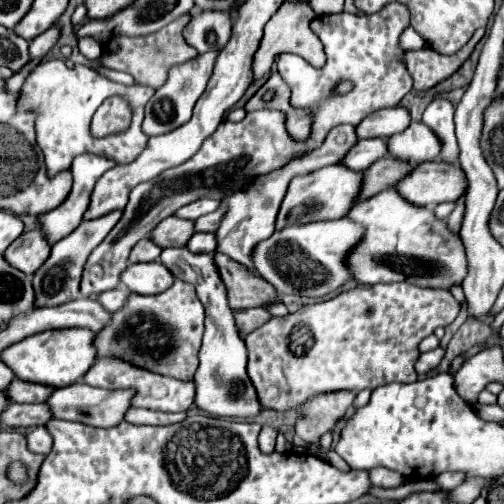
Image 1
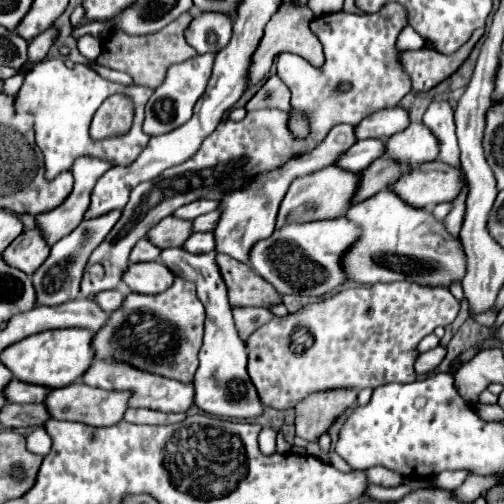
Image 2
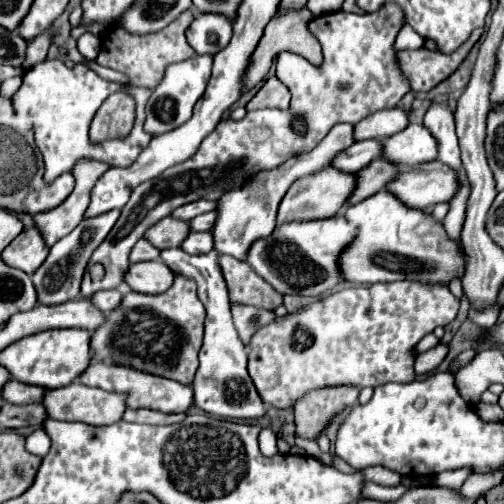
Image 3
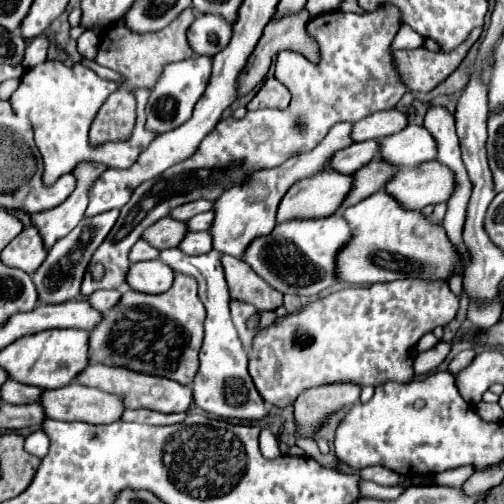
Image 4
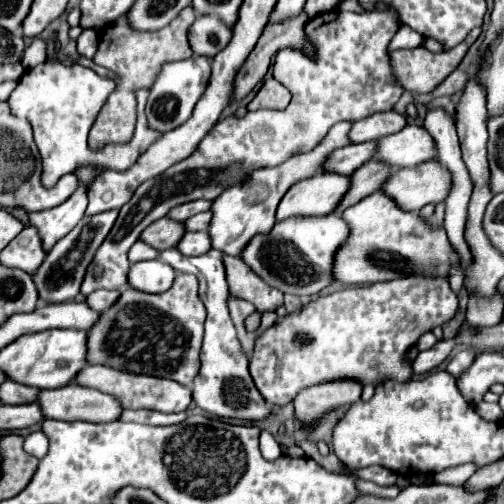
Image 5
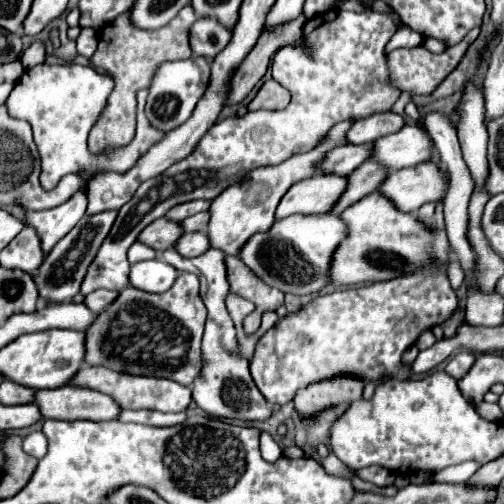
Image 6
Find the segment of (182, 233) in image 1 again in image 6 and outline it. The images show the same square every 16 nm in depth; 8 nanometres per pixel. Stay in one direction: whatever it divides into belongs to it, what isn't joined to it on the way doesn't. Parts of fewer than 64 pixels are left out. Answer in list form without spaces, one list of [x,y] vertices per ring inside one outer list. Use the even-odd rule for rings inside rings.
[[[158,218],[158,220],[150,222],[138,234],[138,242],[146,244],[146,246],[150,246],[154,250],[166,250],[166,248],[172,248],[176,244],[180,234],[182,234],[182,228],[180,228],[178,222]]]

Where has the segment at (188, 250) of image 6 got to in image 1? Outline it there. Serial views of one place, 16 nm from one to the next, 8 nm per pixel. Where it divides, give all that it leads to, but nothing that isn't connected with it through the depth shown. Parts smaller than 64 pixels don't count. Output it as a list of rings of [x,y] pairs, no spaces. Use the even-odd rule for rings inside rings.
[[[196,232],[196,234],[192,234],[192,240],[188,240],[186,248],[190,252],[194,252],[194,254],[198,254],[198,252],[214,252],[216,250],[216,238],[212,234]]]

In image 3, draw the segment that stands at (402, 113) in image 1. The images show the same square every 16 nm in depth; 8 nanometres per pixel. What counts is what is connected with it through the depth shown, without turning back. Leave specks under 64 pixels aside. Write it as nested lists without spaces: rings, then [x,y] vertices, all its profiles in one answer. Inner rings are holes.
[[[400,108],[392,110],[380,110],[372,116],[366,116],[360,120],[360,124],[354,124],[352,136],[356,136],[356,142],[360,140],[382,140],[386,136],[392,136],[408,126],[408,114]]]

